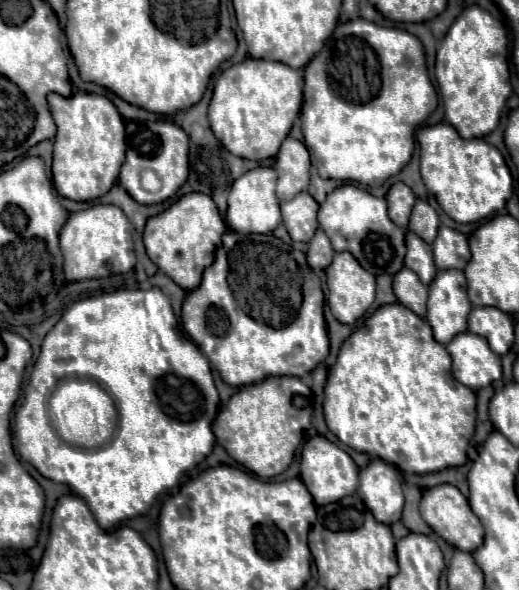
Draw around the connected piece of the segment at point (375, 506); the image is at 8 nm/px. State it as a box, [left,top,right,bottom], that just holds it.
[358,459,404,525]

